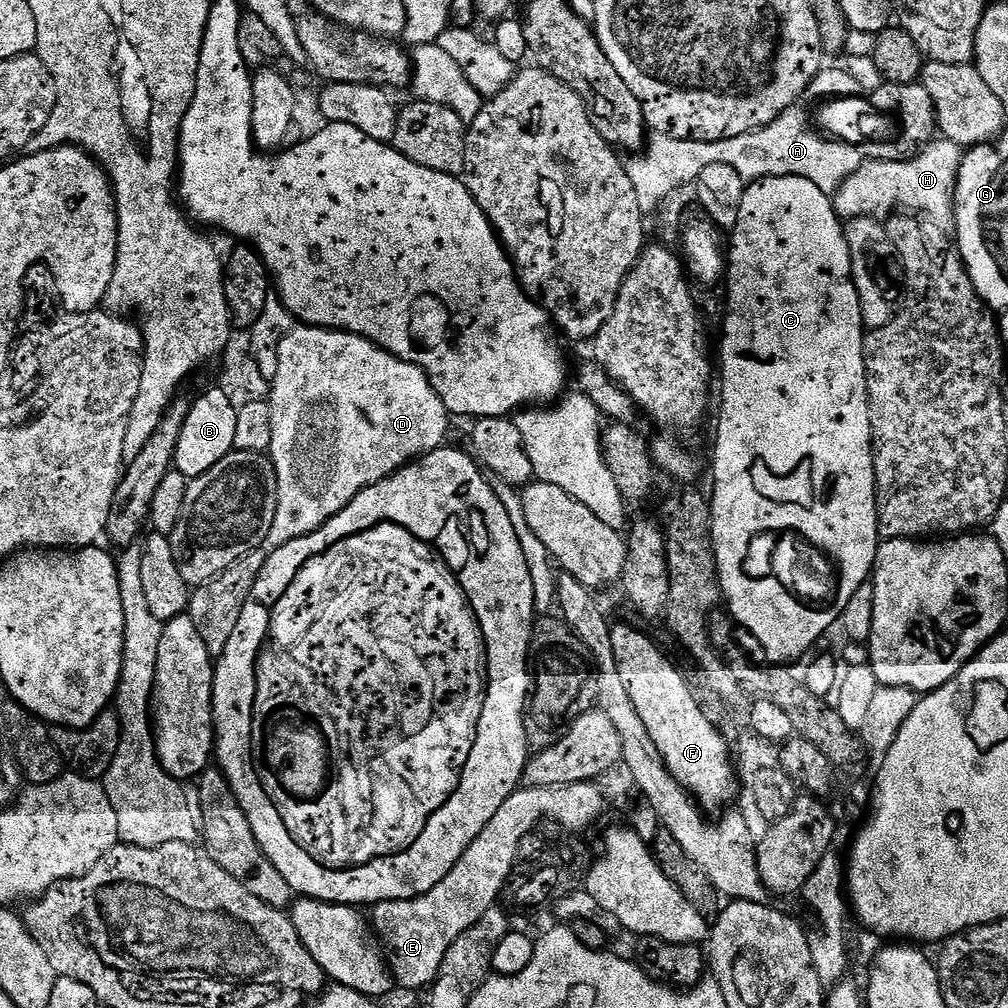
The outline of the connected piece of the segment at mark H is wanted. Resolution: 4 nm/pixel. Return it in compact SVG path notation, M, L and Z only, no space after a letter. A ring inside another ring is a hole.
M935 139L931 144L925 145L915 156L902 162L882 162L881 160L867 159L858 170L840 184L839 190L833 195L833 204L838 216L856 218L857 216L877 217L880 213L891 213L896 204L908 206L909 211L924 213L931 223L942 230L943 233L953 235L956 228L955 192L957 175L960 172L963 160L961 145L952 140Z

